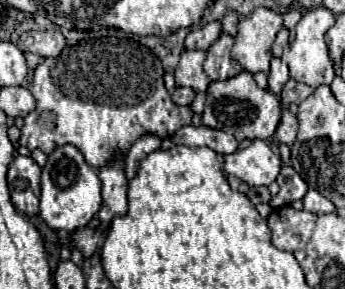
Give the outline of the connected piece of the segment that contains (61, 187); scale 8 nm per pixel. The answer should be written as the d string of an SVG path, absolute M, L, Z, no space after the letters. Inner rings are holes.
M59 146L47 156L41 174L41 218L57 232L71 232L83 228L101 208L101 180L85 162L83 154L71 146Z

